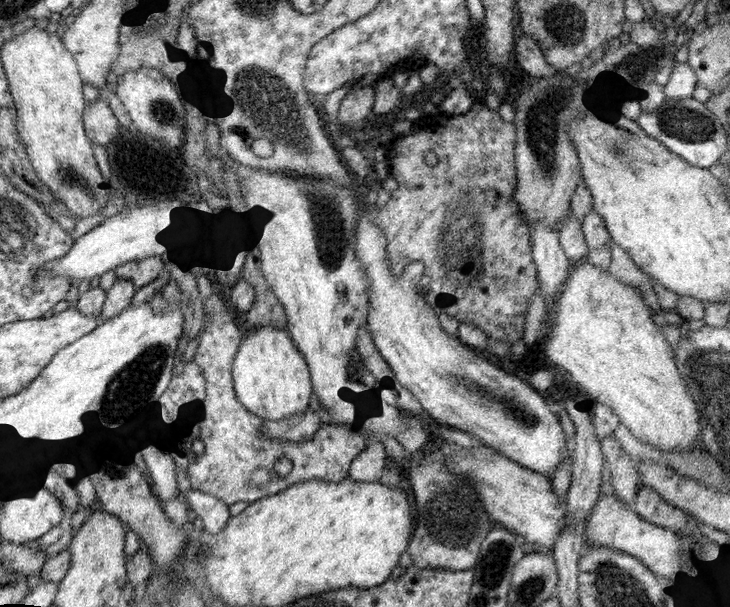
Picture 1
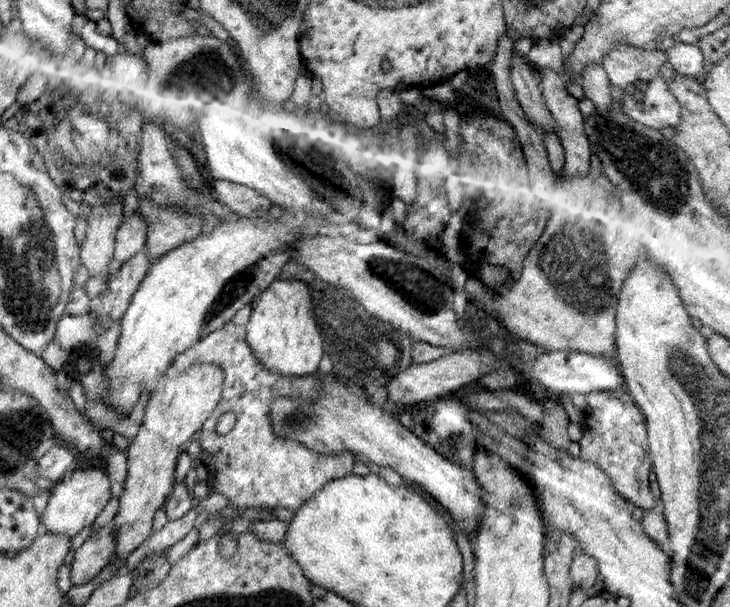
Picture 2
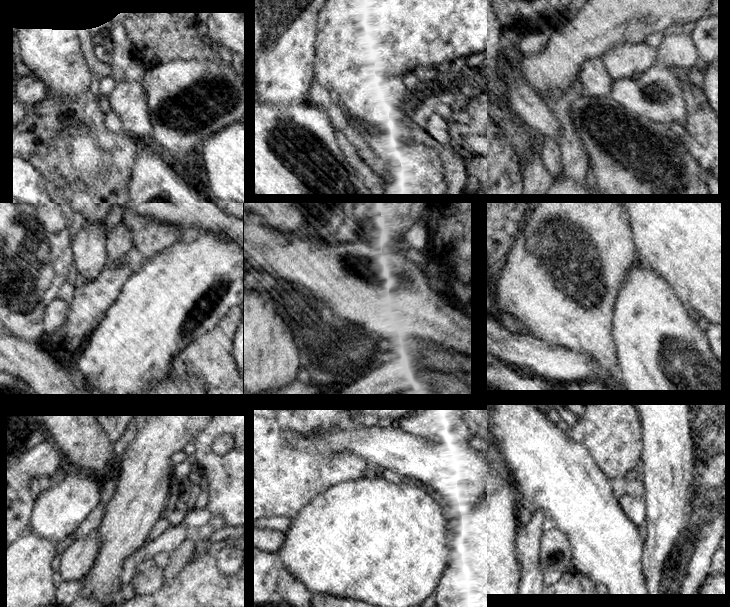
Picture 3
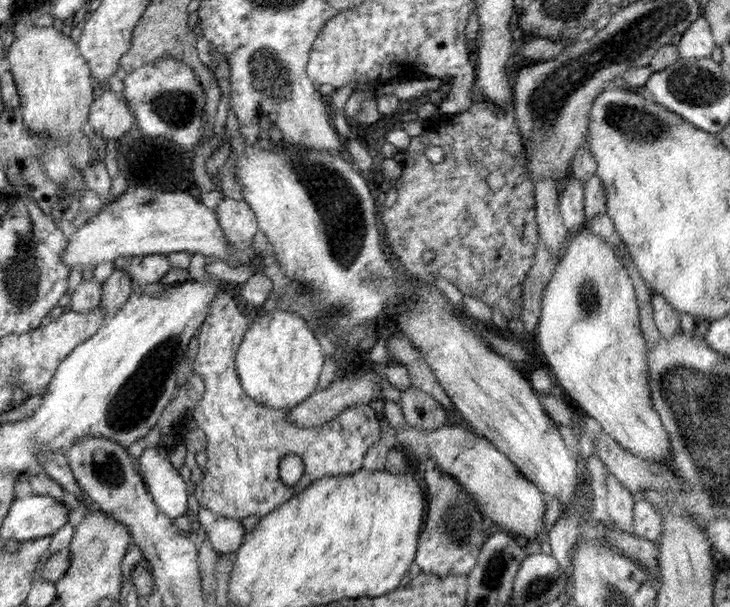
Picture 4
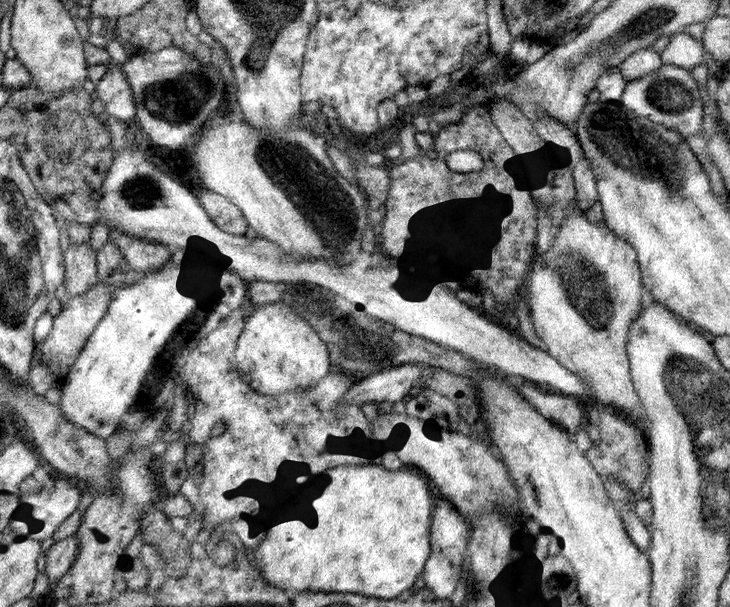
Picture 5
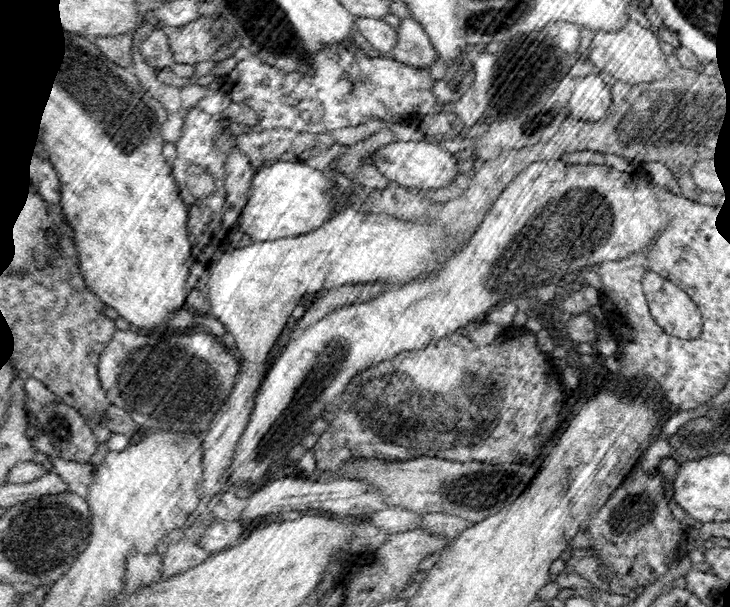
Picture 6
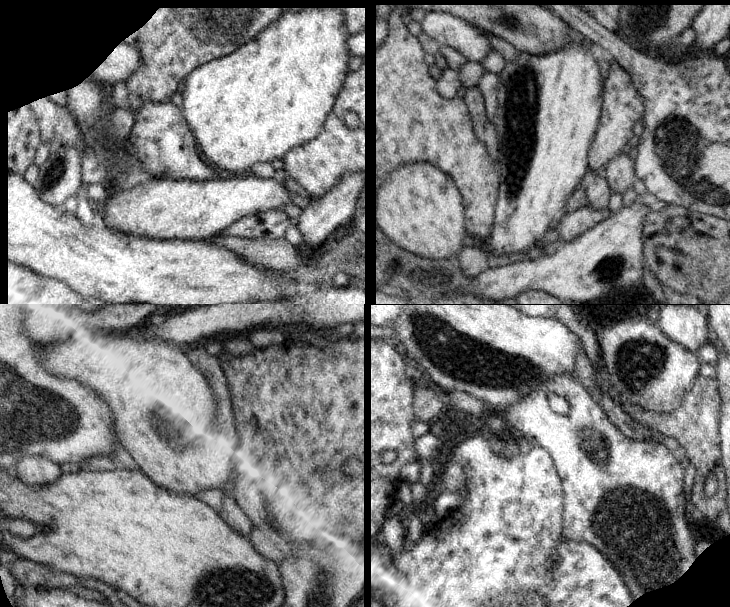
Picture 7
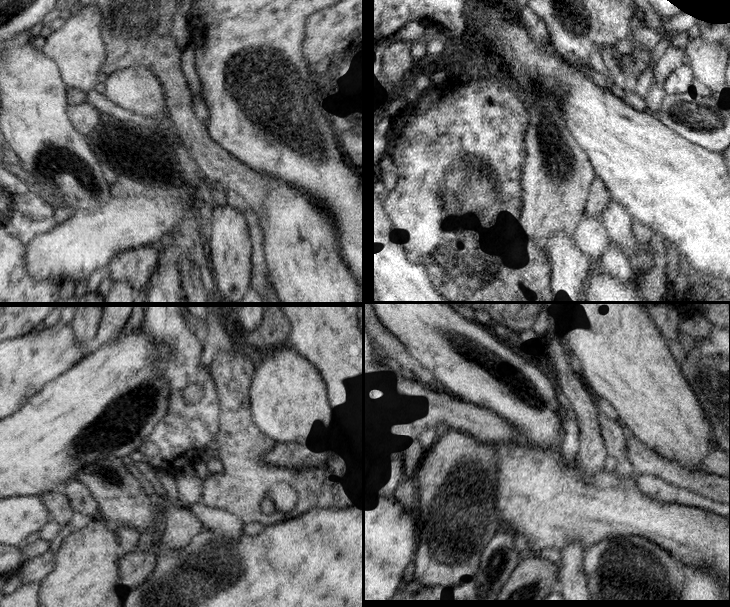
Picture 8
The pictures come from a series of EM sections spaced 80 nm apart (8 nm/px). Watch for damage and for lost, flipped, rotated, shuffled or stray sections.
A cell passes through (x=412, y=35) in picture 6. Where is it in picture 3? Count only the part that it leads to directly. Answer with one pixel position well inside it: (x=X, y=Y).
(x=151, y=238)

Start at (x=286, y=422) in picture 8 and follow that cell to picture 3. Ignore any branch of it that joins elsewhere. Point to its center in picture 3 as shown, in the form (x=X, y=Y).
(x=259, y=352)

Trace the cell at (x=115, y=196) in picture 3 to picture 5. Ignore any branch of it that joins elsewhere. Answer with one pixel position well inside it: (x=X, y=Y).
(x=69, y=153)

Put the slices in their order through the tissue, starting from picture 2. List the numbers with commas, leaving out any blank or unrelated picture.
2, 3, 5, 7, 4, 1, 8, 6

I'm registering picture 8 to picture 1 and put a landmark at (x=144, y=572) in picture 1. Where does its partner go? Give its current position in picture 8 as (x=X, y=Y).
(x=147, y=575)

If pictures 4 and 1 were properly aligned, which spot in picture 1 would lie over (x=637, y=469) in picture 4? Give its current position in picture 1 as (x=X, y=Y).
(x=649, y=449)

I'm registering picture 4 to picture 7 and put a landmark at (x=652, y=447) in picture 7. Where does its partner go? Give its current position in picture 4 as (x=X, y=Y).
(x=213, y=33)

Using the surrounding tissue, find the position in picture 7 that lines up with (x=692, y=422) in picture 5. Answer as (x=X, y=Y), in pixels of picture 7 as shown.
(x=24, y=384)

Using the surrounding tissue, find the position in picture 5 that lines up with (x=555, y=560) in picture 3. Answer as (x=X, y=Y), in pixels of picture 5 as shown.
(x=563, y=584)

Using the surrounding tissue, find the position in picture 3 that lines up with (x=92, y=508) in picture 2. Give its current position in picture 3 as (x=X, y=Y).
(x=86, y=504)

